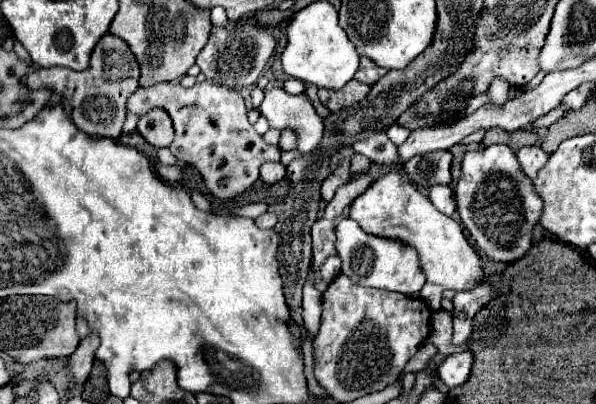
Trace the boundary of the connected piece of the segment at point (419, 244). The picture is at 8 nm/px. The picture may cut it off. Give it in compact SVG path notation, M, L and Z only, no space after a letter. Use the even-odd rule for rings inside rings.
M398 173L376 179L362 195L354 199L348 217L358 221L366 233L388 239L402 239L420 253L420 263L426 273L426 283L420 291L420 298L432 310L441 308L445 290L470 291L484 281L482 259L464 237L462 225L454 217L442 215L428 197L424 197L410 181Z

